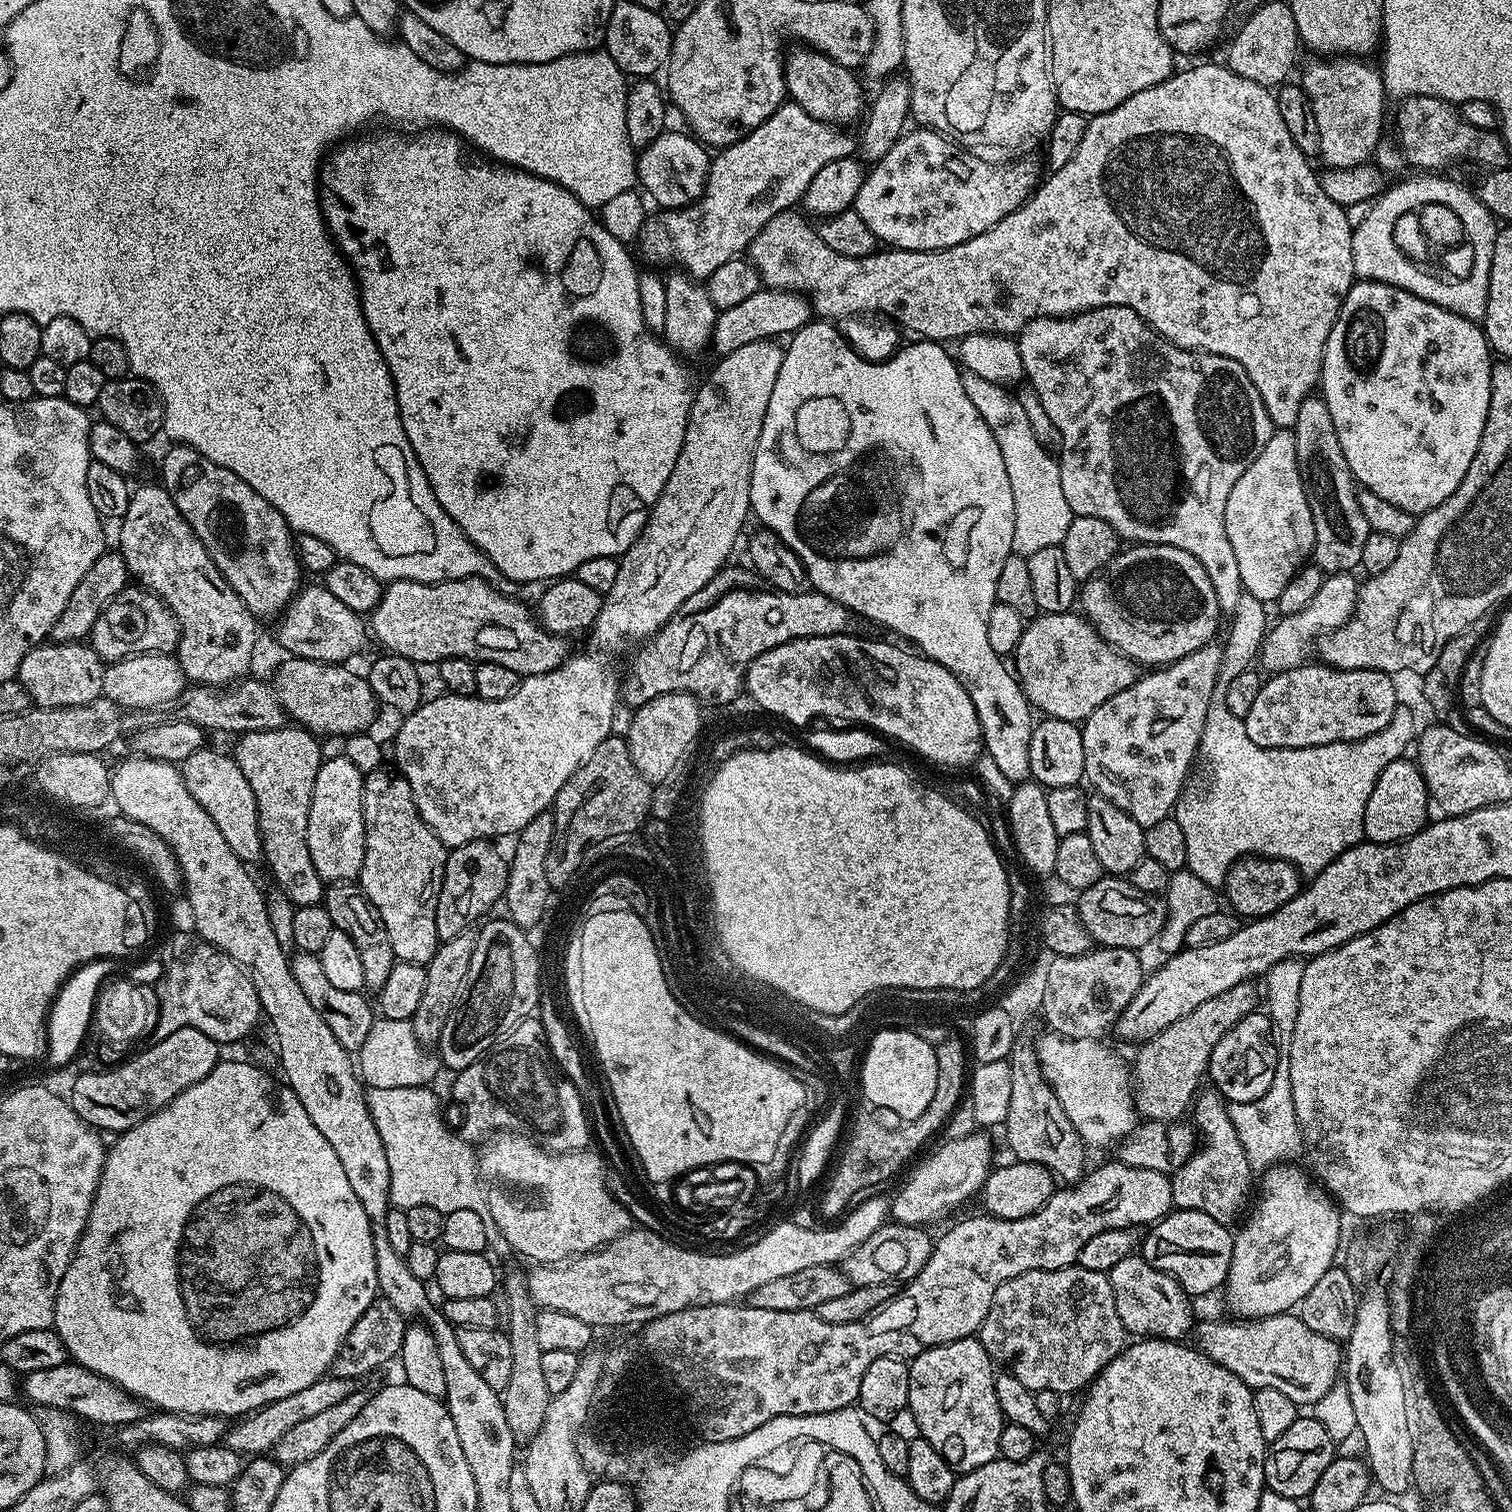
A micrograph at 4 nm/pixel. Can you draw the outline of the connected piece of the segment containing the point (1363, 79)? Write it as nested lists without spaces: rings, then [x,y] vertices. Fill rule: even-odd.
[[[1312,58],[1298,77],[1298,83],[1310,98],[1314,110],[1314,122],[1318,122],[1319,159],[1329,168],[1353,168],[1367,164],[1373,159],[1376,147],[1382,141],[1380,131],[1384,128],[1384,77],[1381,69],[1376,68],[1364,58]]]

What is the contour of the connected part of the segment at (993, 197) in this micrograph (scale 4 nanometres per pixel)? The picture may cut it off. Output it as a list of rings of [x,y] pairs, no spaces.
[[[923,126],[905,131],[899,142],[890,146],[890,150],[871,165],[870,171],[858,190],[854,210],[870,226],[881,245],[914,250],[915,252],[933,252],[939,248],[958,246],[982,230],[990,230],[994,222],[1002,222],[1006,214],[1018,210],[1037,187],[1036,168],[1028,160],[1017,164],[1008,164],[1005,168],[995,168],[983,160],[983,155],[965,150],[959,143],[953,142],[939,132]]]

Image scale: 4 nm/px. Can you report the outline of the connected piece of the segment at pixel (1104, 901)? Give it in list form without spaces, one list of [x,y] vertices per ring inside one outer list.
[[[1105,875],[1094,886],[1079,893],[1080,901],[1074,907],[1080,913],[1082,926],[1092,935],[1097,945],[1105,948],[1131,948],[1141,950],[1159,937],[1164,920],[1168,917],[1165,901],[1160,896],[1151,896],[1138,886],[1118,876]]]

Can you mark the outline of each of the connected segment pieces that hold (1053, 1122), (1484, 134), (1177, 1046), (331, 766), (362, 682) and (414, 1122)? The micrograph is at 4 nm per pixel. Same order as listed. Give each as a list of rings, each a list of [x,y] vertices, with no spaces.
[[[1035,1047],[1013,1048],[1010,1063],[1010,1110],[1004,1119],[1002,1131],[1008,1139],[1008,1148],[1013,1152],[1013,1157],[1022,1162],[1046,1166],[1057,1181],[1068,1186],[1083,1180],[1086,1175],[1084,1139],[1078,1130],[1074,1130],[1070,1118],[1066,1118],[1066,1110],[1062,1110],[1062,1102],[1058,1102],[1054,1090],[1046,1082]]]
[[[1405,96],[1399,104],[1395,139],[1412,168],[1444,170],[1440,168],[1446,167],[1451,160],[1464,159],[1472,164],[1481,164],[1484,170],[1509,167],[1510,149],[1504,144],[1504,137],[1499,131],[1478,130],[1478,126],[1470,126],[1457,105],[1433,96]]]
[[[1245,982],[1238,986],[1230,986],[1230,990],[1217,994],[1215,998],[1206,998],[1206,1002],[1202,1002],[1202,1006],[1194,1006],[1194,1010],[1190,1010],[1190,1014],[1178,1018],[1178,1022],[1170,1022],[1170,1026],[1166,1026],[1166,1030],[1154,1034],[1139,1045],[1140,1053],[1136,1056],[1136,1068],[1134,1064],[1134,1095],[1137,1113],[1145,1121],[1179,1121],[1184,1116],[1183,1112],[1187,1108],[1189,1111],[1193,1107],[1202,1088],[1200,1079],[1202,1081],[1205,1079],[1214,1046],[1218,1046],[1222,1034],[1229,1032],[1239,1020],[1257,1011],[1256,986],[1255,983]]]
[[[336,754],[323,761],[318,770],[318,778],[314,778],[314,790],[310,798],[310,822],[306,826],[306,842],[310,846],[310,858],[314,862],[314,870],[326,882],[352,882],[357,879],[362,870],[362,862],[364,861],[364,815],[362,814],[362,790],[364,789],[365,773],[358,770],[358,766],[354,766],[354,762],[350,762],[350,758],[346,758],[343,754]]]
[[[295,658],[285,659],[286,662],[276,672],[276,677],[270,680],[272,691],[276,693],[278,702],[284,708],[285,717],[292,716],[297,725],[307,728],[313,734],[325,732],[328,736],[340,736],[347,738],[355,732],[369,731],[376,720],[376,708],[378,701],[376,695],[370,690],[367,679],[356,672],[351,672],[350,667],[343,663],[324,663],[322,661],[299,660]]]
[[[397,1086],[394,1090],[367,1089],[370,1118],[378,1128],[378,1138],[382,1138],[386,1162],[390,1166],[389,1201],[399,1209],[434,1206],[434,1210],[442,1213],[470,1210],[482,1217],[487,1251],[496,1252],[502,1248],[502,1241],[498,1226],[490,1214],[486,1189],[480,1179],[477,1153],[469,1141],[446,1123],[442,1108],[440,1112],[440,1100],[432,1090],[428,1086]]]

